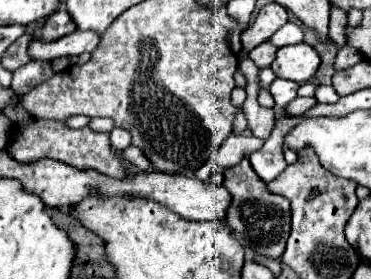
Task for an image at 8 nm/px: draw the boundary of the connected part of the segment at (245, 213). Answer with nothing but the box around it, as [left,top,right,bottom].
[224,158,290,258]

